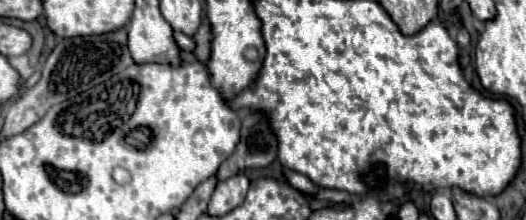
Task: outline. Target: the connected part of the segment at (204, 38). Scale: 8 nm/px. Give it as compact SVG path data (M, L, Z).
M206 19L202 21L200 29L192 35L192 39L196 41L194 55L206 67L208 65L208 59L210 59L210 51L212 51L212 29L210 29L210 23Z

